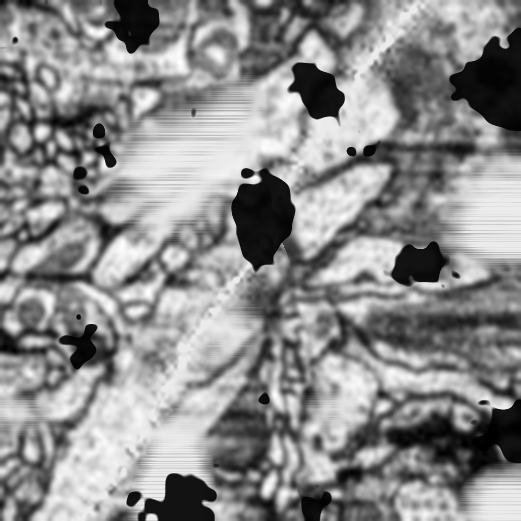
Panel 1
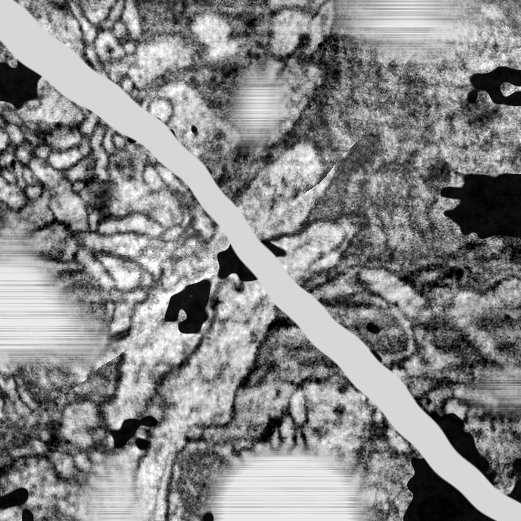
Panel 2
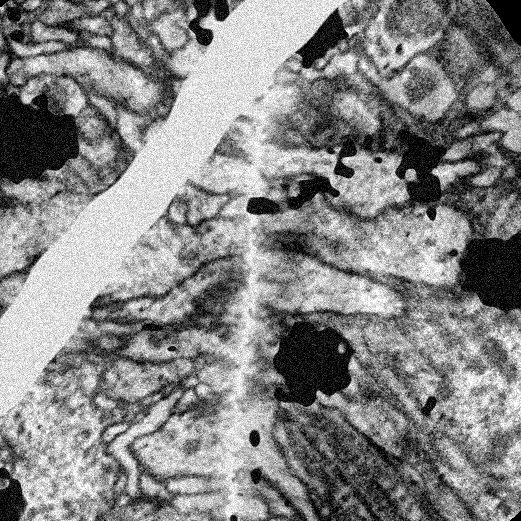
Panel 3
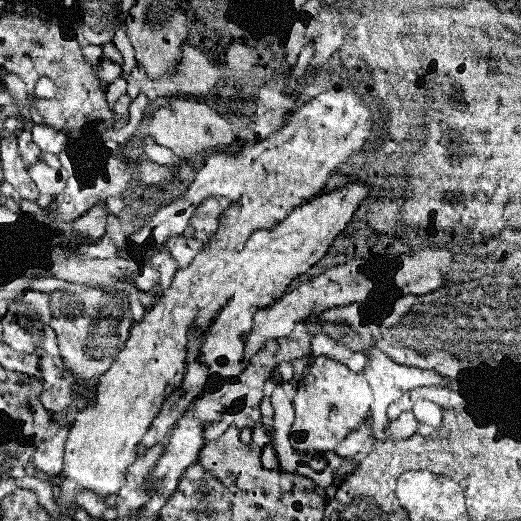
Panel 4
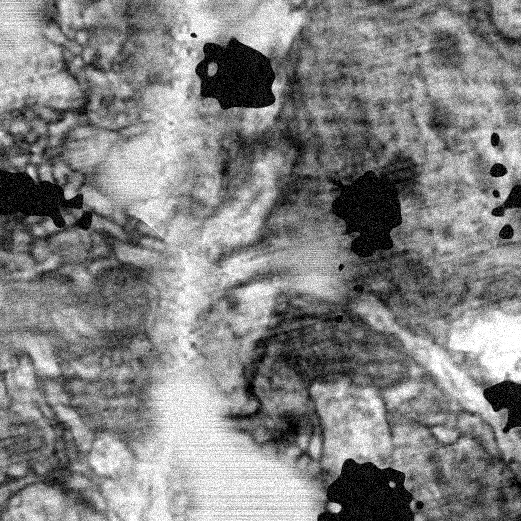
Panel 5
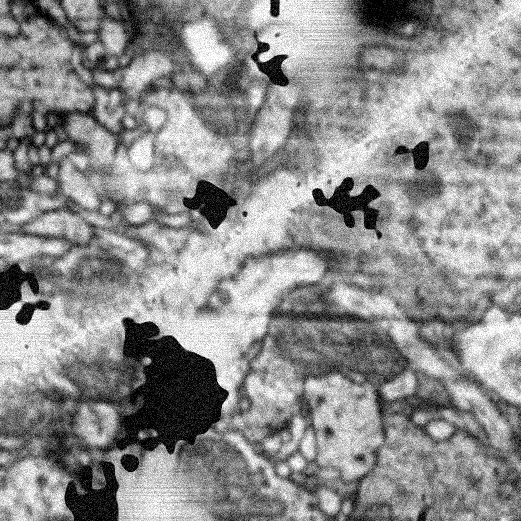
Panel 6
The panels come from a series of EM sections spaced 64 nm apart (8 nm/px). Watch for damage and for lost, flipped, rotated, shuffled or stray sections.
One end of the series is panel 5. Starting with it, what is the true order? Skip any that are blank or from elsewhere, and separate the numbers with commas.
5, 6, 2, 4, 3, 1

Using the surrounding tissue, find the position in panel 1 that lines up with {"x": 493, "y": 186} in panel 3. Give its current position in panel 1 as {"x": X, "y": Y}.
{"x": 344, "y": 43}

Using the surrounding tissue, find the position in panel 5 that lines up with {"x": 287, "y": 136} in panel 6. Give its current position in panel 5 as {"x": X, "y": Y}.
{"x": 283, "y": 108}

